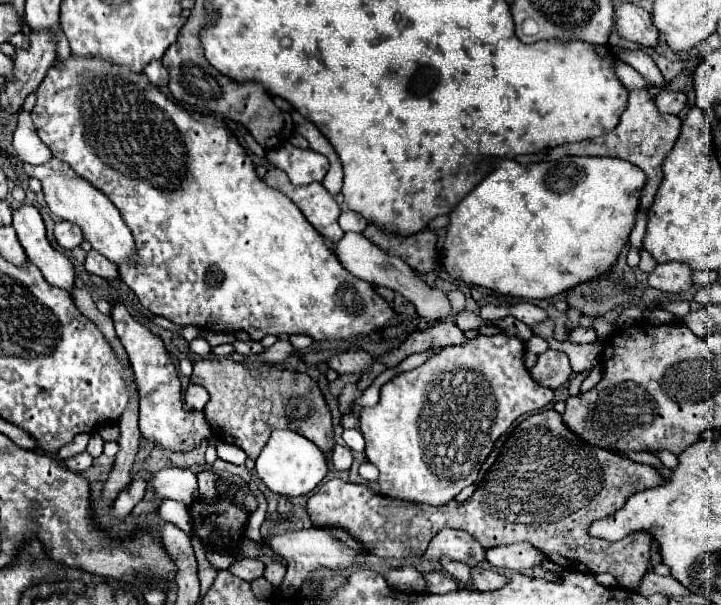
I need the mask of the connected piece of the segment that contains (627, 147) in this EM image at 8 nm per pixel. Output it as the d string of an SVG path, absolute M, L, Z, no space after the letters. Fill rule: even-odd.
M633 89L633 91L629 91L629 101L621 115L621 121L611 133L607 133L605 137L595 139L595 141L579 141L579 143L559 145L559 147L551 149L549 155L545 155L542 161L558 161L564 156L607 156L625 159L625 161L637 165L647 175L647 181L641 189L639 207L649 209L653 203L655 191L663 179L661 163L665 159L665 153L671 151L671 147L675 145L675 141L681 133L681 119L677 115L665 115L655 107L657 105L655 105L653 97L647 93L647 89ZM589 143L601 143L601 147L591 147Z

